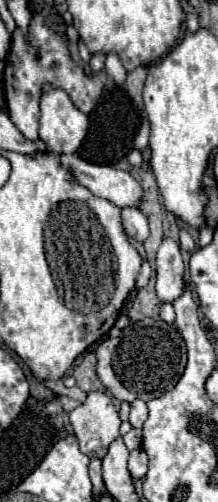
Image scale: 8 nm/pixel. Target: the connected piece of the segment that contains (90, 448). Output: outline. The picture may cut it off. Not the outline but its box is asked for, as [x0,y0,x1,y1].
[70,391,120,459]

